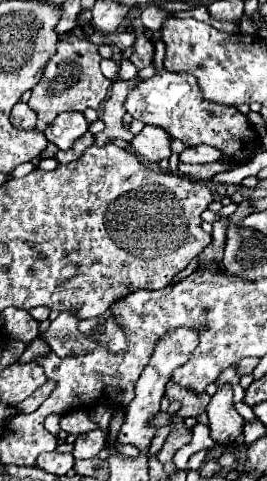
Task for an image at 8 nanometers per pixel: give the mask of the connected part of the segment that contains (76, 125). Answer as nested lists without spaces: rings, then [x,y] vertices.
[[[63,112],[53,124],[47,126],[45,138],[57,144],[61,150],[69,150],[77,138],[81,138],[89,130],[89,122],[83,112]]]

